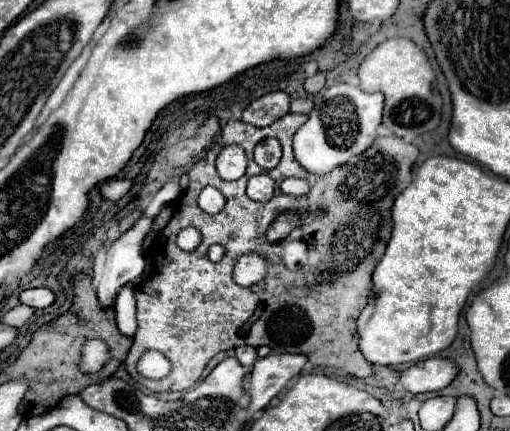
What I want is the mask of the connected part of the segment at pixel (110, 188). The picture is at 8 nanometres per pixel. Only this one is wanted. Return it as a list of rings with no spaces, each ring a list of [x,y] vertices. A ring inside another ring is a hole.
[[[112,179],[112,181],[102,183],[102,187],[100,187],[100,195],[102,195],[104,199],[118,201],[120,197],[124,197],[124,195],[128,193],[130,187],[132,187],[132,181],[126,181],[126,179]]]

